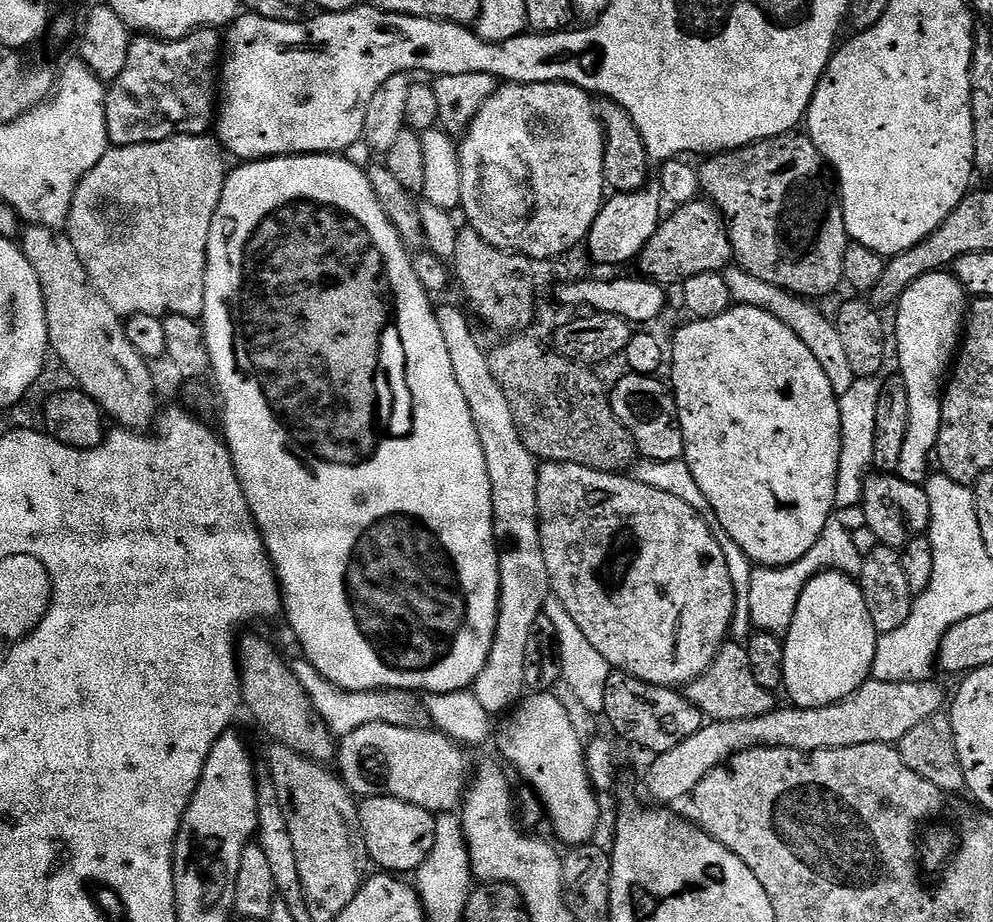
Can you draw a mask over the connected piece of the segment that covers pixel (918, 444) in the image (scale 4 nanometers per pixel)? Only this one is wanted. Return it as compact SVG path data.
M951 271L931 272L911 284L906 294L902 294L900 303L895 305L895 312L894 348L896 344L896 352L900 355L898 374L906 382L906 394L910 398L910 426L902 446L902 462L897 466L895 475L911 484L923 485L930 475L928 459L933 459L938 430L942 426L942 397L946 377L962 344L966 293Z

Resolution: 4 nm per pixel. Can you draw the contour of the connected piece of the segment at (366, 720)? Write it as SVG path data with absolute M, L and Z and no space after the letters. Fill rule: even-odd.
M303 658L291 661L294 678L306 690L306 698L314 702L314 710L322 714L322 722L337 738L354 734L354 730L362 730L367 724L393 724L399 728L424 728L429 723L428 713L421 697L414 692L401 688L380 688L377 692L348 692L330 682L311 664Z

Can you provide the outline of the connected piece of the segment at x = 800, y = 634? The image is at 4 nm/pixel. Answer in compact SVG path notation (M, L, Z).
M819 572L802 590L794 622L784 640L784 688L797 708L822 708L852 696L872 674L878 633L859 583L843 572Z

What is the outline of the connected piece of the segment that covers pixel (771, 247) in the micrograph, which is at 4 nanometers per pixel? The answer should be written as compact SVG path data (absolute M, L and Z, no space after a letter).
M793 130L784 132L781 136L771 136L765 140L757 140L754 144L747 144L744 148L736 148L732 152L723 154L712 154L707 157L704 165L699 165L700 191L707 199L712 201L720 216L724 219L724 225L728 227L728 237L732 243L732 254L735 263L753 275L754 278L762 282L770 283L772 286L784 288L794 296L803 298L813 298L812 296L828 296L836 287L844 284L844 271L842 262L846 262L846 250L850 243L850 237L846 230L844 221L844 205L834 187L833 181L824 177L824 168L826 172L826 161L823 154L814 146L814 142L799 131Z

